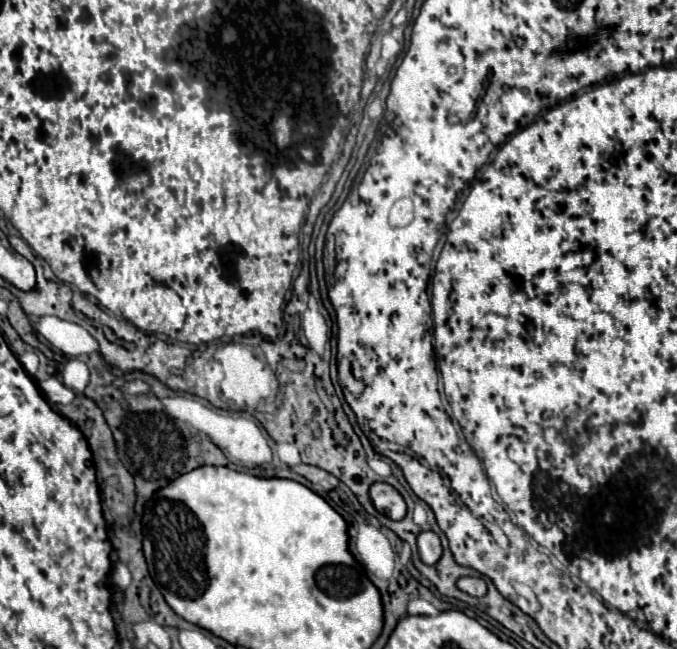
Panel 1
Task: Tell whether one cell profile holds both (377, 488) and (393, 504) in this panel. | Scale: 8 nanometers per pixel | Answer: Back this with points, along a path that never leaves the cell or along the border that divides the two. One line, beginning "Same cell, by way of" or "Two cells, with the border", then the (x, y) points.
Same cell, by way of (389, 490)

